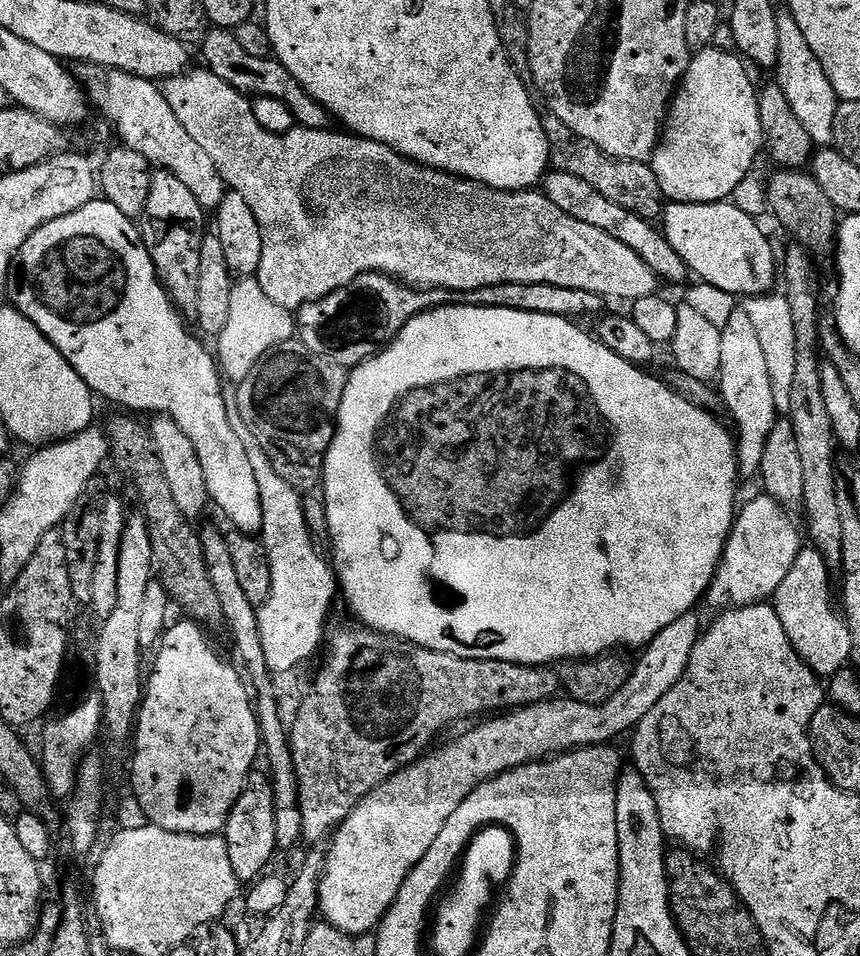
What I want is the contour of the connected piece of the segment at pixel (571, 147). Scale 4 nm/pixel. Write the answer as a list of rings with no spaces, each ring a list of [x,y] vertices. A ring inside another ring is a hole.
[[[548,118],[544,120],[544,129],[548,139],[548,158],[551,167],[557,172],[574,174],[574,178],[582,178],[602,194],[602,198],[610,198],[610,202],[618,202],[630,214],[638,214],[649,222],[655,221],[666,207],[666,197],[658,186],[658,178],[654,174],[651,163],[642,160],[616,160],[607,156],[598,146],[586,142],[570,126],[560,120]]]

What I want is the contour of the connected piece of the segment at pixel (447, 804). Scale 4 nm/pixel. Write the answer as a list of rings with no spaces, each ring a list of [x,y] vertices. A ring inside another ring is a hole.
[[[690,611],[678,622],[670,622],[666,630],[662,630],[648,647],[639,653],[640,661],[631,669],[626,686],[622,686],[606,702],[601,704],[583,704],[571,698],[553,698],[543,704],[532,704],[529,708],[513,711],[511,714],[502,714],[497,718],[488,718],[477,726],[473,732],[457,738],[453,744],[445,748],[437,747],[415,760],[409,768],[404,768],[396,776],[391,776],[382,782],[344,819],[343,824],[336,829],[327,845],[327,860],[324,872],[320,876],[319,911],[322,913],[323,923],[334,926],[351,936],[367,936],[379,929],[380,921],[390,910],[390,906],[398,898],[398,890],[406,882],[418,862],[434,846],[438,834],[442,834],[442,826],[450,822],[450,814],[470,798],[470,794],[478,786],[482,786],[495,776],[514,770],[523,764],[530,764],[537,760],[547,760],[565,752],[574,752],[577,748],[593,746],[608,746],[613,743],[615,736],[623,732],[631,733],[678,686],[682,674],[686,674],[690,654],[700,640],[702,623],[696,617],[695,611]]]

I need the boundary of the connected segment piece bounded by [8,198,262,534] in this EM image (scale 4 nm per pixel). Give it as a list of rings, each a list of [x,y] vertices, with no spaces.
[[[97,198],[82,206],[82,210],[74,210],[74,214],[46,222],[46,226],[34,230],[34,234],[26,238],[26,246],[18,250],[8,278],[8,294],[11,307],[17,308],[42,330],[44,337],[70,366],[74,366],[99,399],[101,396],[112,404],[121,404],[124,407],[121,409],[132,414],[152,412],[178,422],[182,434],[186,434],[186,438],[194,442],[194,450],[198,450],[198,462],[202,462],[202,474],[206,474],[211,503],[224,511],[235,531],[259,533],[262,498],[258,498],[258,482],[250,467],[250,454],[246,454],[246,446],[238,442],[238,434],[230,430],[230,418],[226,418],[230,404],[224,401],[225,385],[217,357],[204,349],[205,341],[199,335],[188,333],[185,317],[160,284],[154,262],[134,221],[126,218],[109,200]]]

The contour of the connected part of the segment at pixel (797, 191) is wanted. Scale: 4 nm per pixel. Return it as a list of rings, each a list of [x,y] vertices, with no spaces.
[[[781,168],[773,171],[772,177],[767,177],[766,187],[768,189],[768,207],[771,215],[776,215],[776,220],[793,236],[795,243],[803,248],[805,252],[813,257],[819,256],[831,257],[836,251],[836,233],[838,231],[838,213],[834,202],[826,198],[822,191],[822,186],[818,186],[816,179],[807,171],[794,168]]]

